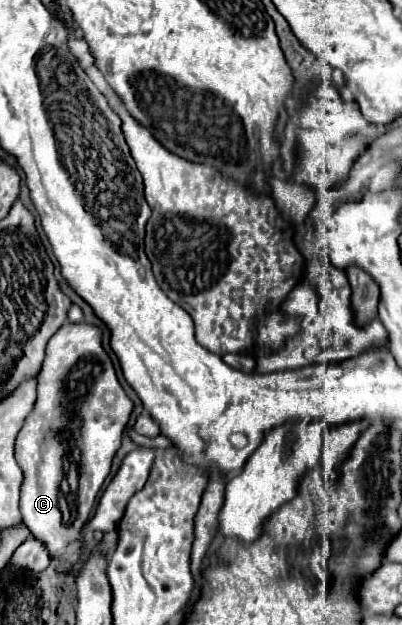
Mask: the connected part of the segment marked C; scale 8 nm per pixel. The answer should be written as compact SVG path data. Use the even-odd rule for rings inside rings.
M66 322L60 326L60 330L50 338L46 346L46 358L38 376L36 408L26 418L26 424L16 440L16 460L24 470L20 512L26 528L46 546L52 562L56 562L54 568L60 574L70 574L70 570L74 570L74 566L82 560L82 528L88 522L94 498L110 472L112 458L120 448L122 432L130 418L130 412L132 400L120 386L114 364L102 348L102 330L86 322Z

